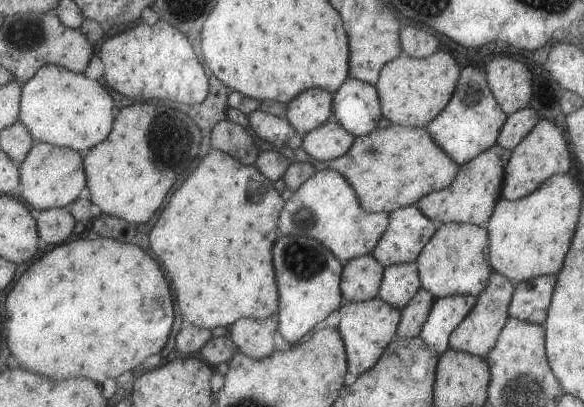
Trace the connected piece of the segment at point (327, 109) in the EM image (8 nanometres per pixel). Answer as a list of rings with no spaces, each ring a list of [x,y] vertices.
[[[324,87],[304,91],[288,103],[287,119],[306,135],[334,119],[333,98],[333,93]]]

